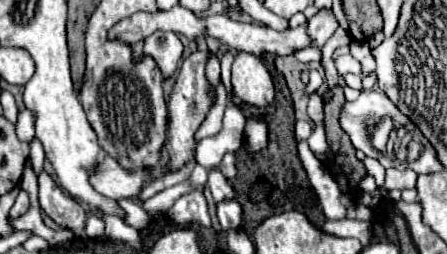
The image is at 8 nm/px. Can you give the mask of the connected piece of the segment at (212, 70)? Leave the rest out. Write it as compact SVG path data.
M212 54L210 56L210 60L208 60L208 66L206 66L206 78L208 78L208 82L210 82L210 86L212 86L212 98L214 98L214 102L216 102L216 88L218 88L218 84L220 84L220 62L218 62L218 58Z

